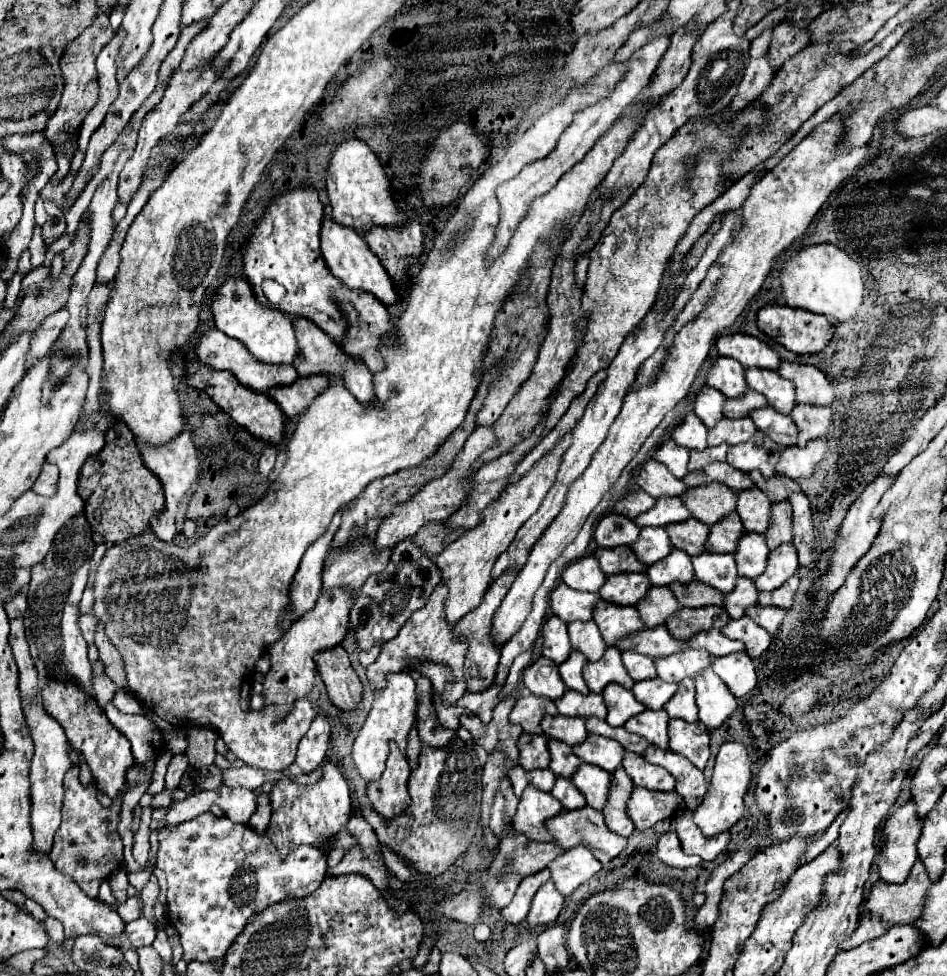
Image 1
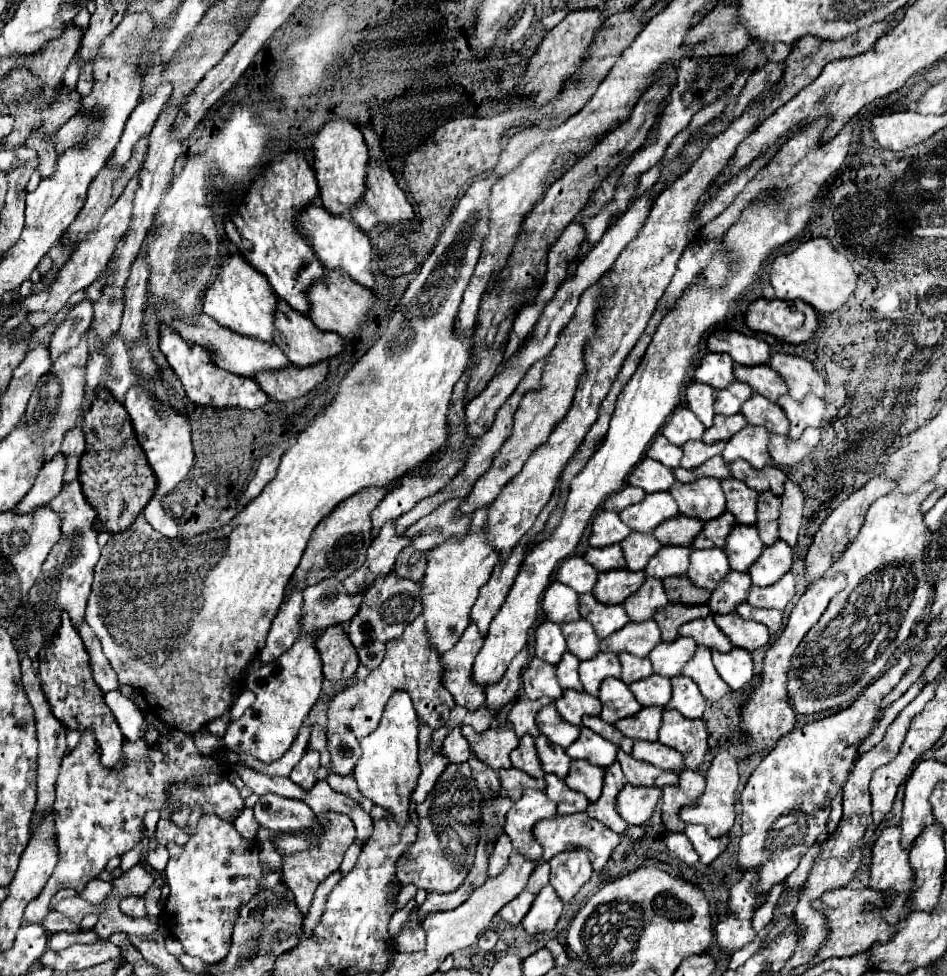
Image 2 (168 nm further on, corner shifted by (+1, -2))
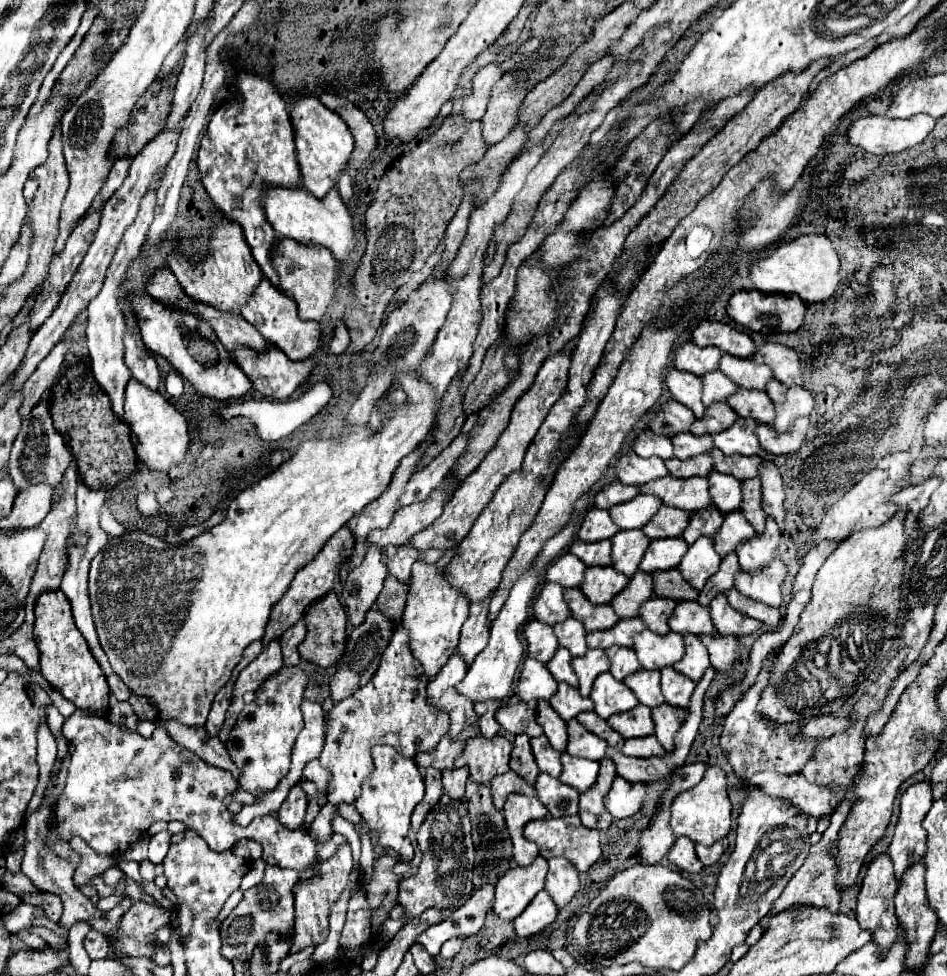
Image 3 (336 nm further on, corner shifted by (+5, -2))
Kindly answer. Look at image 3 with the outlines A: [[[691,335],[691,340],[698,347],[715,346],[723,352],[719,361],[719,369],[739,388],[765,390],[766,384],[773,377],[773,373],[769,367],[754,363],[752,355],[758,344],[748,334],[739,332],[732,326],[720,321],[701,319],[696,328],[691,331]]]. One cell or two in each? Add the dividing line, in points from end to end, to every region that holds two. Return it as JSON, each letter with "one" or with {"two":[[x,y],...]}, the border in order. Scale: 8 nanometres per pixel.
{"A":{"two":[[723,353],[727,352],[743,358],[751,357]]}}

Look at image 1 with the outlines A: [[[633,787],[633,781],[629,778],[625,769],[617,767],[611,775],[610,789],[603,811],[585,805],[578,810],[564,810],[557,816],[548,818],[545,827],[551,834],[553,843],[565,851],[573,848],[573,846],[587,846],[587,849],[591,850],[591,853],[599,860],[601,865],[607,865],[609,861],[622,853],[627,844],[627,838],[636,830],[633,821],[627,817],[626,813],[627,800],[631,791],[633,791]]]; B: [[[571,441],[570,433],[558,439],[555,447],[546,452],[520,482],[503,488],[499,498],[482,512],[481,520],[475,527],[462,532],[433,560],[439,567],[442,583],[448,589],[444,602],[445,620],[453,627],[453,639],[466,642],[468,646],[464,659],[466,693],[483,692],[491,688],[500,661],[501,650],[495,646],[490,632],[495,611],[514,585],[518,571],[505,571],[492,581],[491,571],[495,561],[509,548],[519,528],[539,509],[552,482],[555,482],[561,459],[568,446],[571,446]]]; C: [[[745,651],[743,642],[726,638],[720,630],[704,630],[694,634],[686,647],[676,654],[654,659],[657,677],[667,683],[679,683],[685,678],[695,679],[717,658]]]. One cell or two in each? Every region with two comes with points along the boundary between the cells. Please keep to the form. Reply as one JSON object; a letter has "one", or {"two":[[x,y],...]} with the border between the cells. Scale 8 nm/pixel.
{"A":{"two":[[602,811],[602,817],[606,825],[626,839]]},"B":{"two":[[492,581],[478,605],[465,614],[453,627]]},"C":{"two":[[687,645],[704,649],[711,657]]}}

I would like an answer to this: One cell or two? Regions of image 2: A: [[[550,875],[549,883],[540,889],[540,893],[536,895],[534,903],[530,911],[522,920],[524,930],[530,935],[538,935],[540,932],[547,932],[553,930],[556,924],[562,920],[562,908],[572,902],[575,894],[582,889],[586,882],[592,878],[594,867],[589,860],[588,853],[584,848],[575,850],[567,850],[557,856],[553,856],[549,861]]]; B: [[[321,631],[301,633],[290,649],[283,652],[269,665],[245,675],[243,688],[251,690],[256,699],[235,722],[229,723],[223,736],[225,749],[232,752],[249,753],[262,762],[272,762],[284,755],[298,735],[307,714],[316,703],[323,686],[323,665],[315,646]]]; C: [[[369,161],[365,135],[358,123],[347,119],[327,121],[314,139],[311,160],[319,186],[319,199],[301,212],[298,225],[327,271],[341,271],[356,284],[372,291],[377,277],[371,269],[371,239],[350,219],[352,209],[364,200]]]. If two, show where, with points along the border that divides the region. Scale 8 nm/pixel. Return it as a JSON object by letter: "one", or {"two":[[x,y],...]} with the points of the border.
{"A":{"two":[[550,883],[556,894],[564,905]]},"B":"one","C":{"two":[[318,202],[334,215],[349,217]]}}

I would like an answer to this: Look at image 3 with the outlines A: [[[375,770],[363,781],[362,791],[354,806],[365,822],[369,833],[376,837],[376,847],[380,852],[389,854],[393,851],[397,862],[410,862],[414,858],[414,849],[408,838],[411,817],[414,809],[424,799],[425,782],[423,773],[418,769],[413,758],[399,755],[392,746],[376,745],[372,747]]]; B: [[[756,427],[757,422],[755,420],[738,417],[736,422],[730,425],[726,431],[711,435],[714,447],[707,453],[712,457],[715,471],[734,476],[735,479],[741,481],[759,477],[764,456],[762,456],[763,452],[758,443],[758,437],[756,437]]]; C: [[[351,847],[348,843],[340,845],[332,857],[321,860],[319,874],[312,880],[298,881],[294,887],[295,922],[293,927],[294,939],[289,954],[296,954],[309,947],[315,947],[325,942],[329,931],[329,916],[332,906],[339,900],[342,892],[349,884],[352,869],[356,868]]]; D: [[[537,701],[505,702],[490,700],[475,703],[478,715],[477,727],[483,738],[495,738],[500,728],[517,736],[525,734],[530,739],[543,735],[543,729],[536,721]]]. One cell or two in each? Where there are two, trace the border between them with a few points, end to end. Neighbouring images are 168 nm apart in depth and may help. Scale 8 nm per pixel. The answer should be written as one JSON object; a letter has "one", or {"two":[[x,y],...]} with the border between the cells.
{"A":"one","B":{"two":[[714,447],[727,454],[761,455]]},"C":"one","D":{"two":[[504,702],[494,713],[494,718],[501,727]]}}

